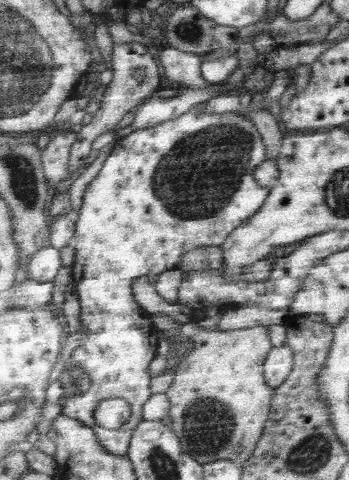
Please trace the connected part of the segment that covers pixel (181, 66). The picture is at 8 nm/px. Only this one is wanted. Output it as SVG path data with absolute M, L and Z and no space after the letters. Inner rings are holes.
M165 45L161 54L169 80L177 81L191 89L207 89L214 86L205 81L200 72L203 55L185 53L171 45Z

